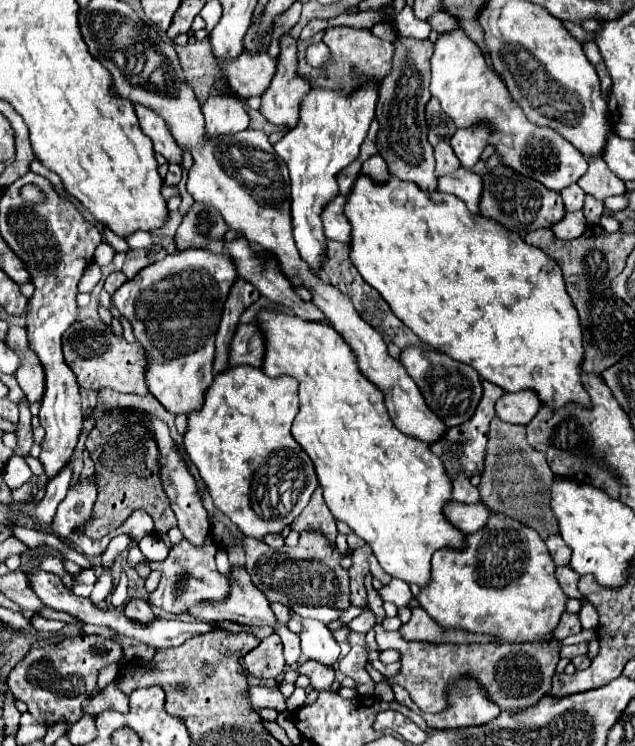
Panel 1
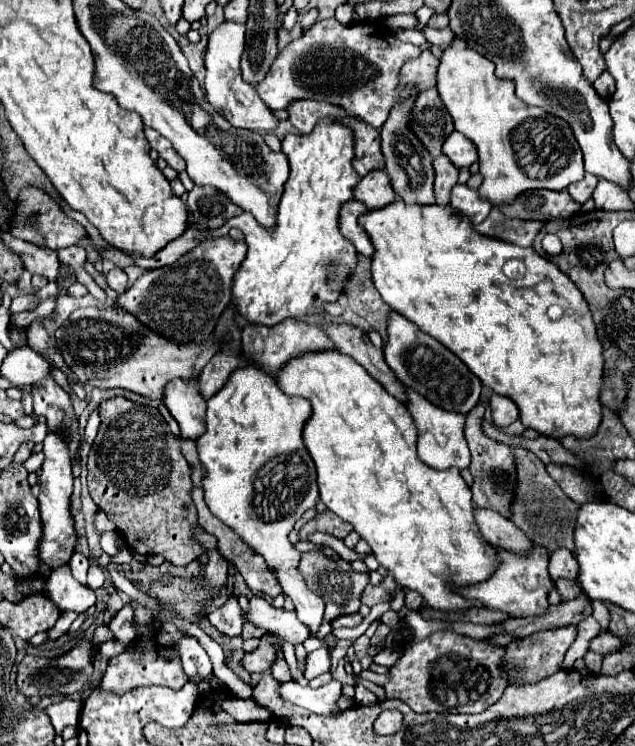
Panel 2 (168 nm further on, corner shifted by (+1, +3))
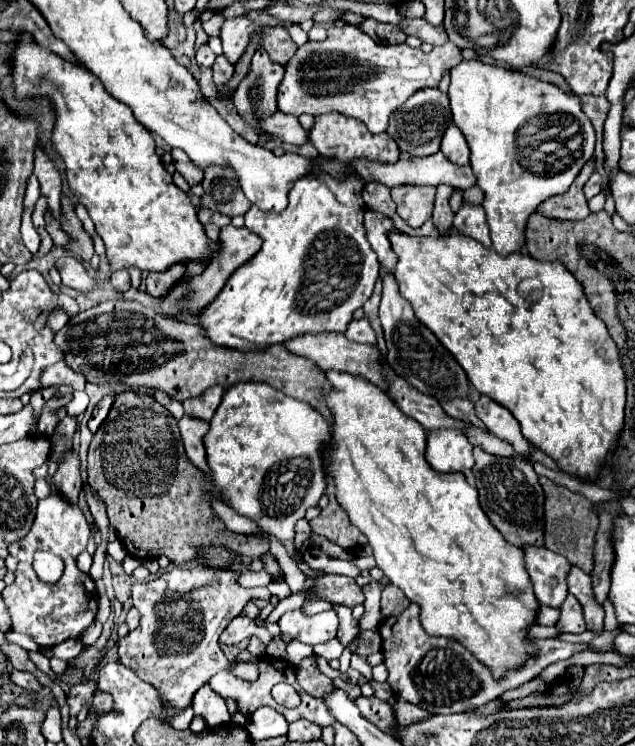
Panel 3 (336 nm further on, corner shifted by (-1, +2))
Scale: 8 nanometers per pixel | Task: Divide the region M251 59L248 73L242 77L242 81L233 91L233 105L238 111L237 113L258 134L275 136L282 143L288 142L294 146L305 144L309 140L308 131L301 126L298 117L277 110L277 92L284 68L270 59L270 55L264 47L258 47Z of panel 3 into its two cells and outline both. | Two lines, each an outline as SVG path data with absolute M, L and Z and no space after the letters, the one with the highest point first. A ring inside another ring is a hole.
M258 47L251 59L252 62L250 62L248 73L242 77L242 81L238 83L233 91L233 105L240 117L258 134L261 134L261 130L257 128L257 121L261 117L276 112L278 86L282 80L284 68L270 59L270 55L268 55L268 51L264 47Z
M277 109L273 114L259 118L257 128L261 134L275 136L282 143L288 142L294 146L301 146L309 140L308 131L301 126L297 116L284 114Z

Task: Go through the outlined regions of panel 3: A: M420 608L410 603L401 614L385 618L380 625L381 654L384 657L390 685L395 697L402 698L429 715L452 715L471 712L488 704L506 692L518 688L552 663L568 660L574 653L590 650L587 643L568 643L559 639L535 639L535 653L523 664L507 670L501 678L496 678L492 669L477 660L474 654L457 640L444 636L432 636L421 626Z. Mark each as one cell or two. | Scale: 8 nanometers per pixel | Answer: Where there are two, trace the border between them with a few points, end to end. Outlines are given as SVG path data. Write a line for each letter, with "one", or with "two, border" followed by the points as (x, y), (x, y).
A: one

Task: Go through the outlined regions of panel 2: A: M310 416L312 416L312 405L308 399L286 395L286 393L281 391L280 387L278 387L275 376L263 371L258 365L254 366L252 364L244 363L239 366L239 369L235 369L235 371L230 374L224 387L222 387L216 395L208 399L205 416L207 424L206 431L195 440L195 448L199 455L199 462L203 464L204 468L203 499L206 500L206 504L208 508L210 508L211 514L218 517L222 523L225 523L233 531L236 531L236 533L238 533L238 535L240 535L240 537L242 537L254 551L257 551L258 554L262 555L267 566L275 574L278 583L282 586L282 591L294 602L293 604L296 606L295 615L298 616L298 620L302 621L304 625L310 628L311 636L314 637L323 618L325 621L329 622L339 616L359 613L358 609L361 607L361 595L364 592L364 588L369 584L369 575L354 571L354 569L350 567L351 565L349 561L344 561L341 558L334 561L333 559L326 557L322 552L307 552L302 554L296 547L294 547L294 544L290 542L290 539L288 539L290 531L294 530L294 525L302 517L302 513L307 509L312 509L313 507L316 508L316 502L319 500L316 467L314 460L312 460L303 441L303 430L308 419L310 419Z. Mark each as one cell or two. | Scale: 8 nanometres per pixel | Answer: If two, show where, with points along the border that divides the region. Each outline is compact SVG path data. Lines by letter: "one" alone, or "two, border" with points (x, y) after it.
A: two, border (303, 554), (300, 557), (298, 569), (306, 585), (324, 602), (324, 617)

